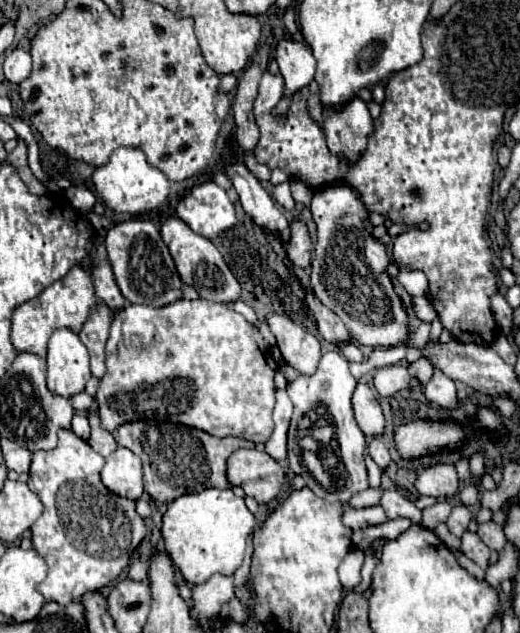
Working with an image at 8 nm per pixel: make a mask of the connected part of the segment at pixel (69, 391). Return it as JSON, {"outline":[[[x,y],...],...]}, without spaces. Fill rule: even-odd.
{"outline":[[[56,330],[48,340],[48,390],[54,396],[72,398],[84,392],[90,376],[88,350],[78,334]]]}

